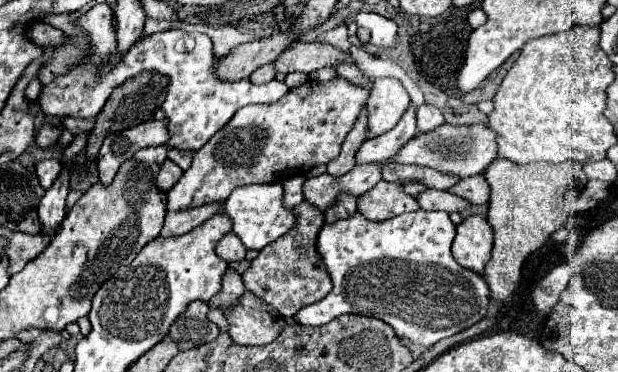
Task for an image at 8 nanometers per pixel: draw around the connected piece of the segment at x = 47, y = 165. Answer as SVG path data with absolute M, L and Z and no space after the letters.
M42 159L42 161L36 163L36 177L38 177L38 181L40 181L40 185L44 189L50 189L52 183L60 177L62 169L64 167L62 167L60 161L56 161L56 159Z

